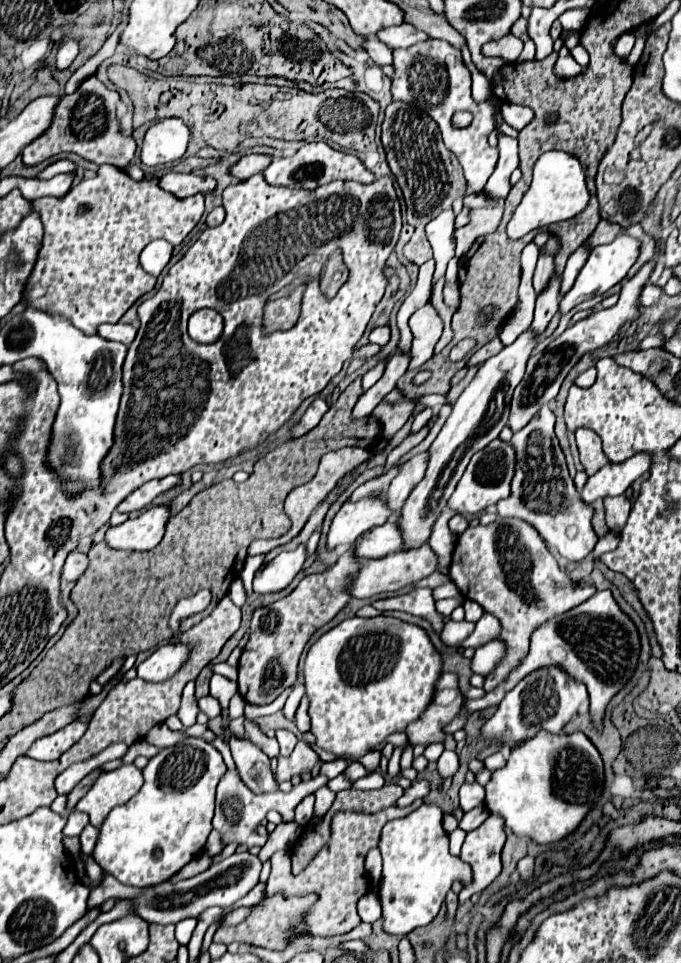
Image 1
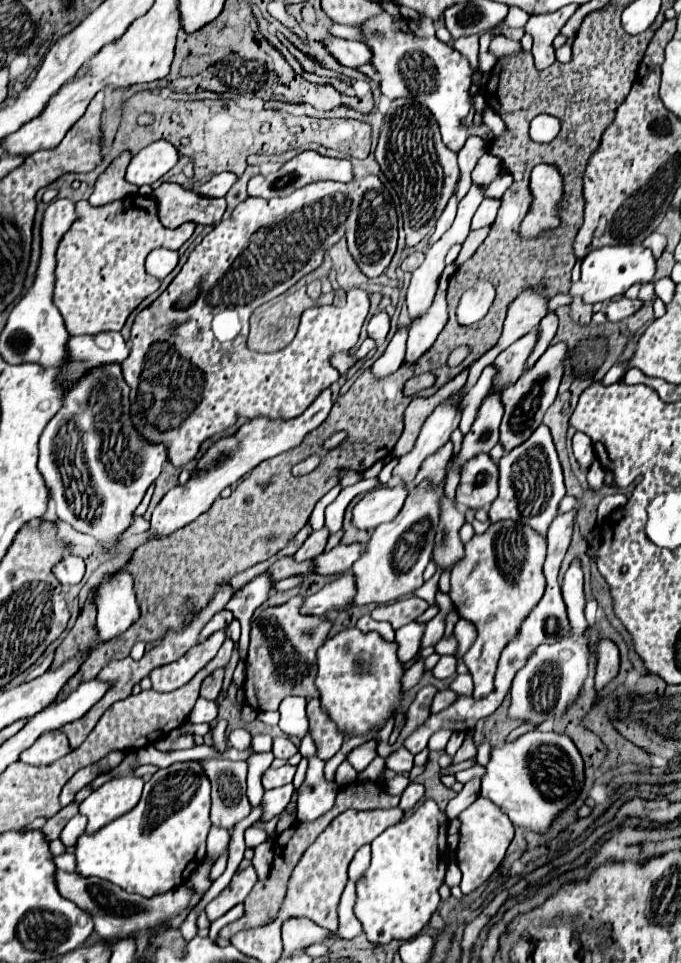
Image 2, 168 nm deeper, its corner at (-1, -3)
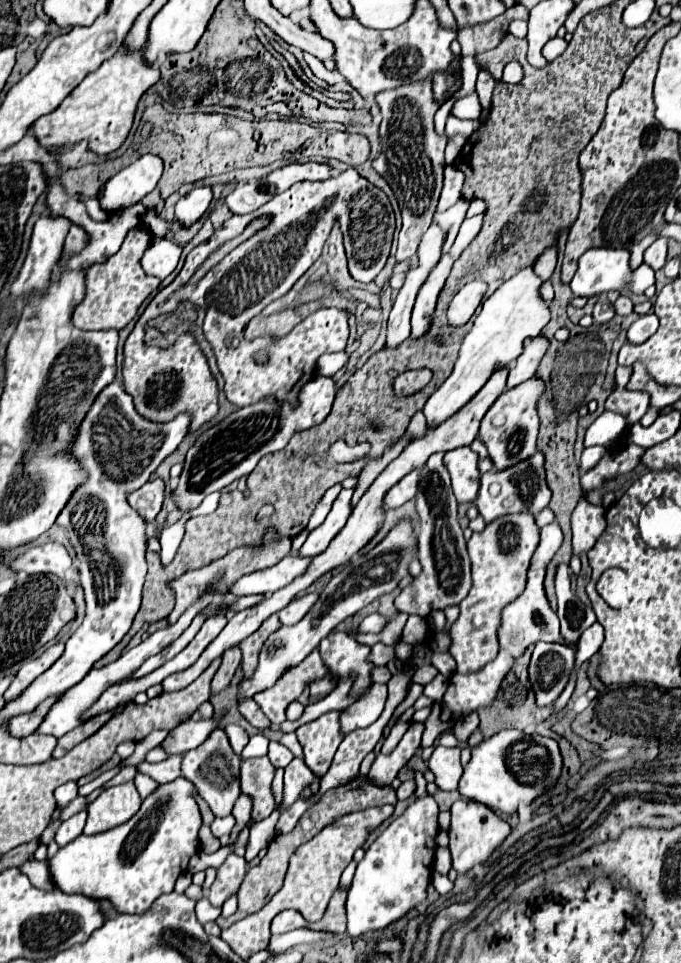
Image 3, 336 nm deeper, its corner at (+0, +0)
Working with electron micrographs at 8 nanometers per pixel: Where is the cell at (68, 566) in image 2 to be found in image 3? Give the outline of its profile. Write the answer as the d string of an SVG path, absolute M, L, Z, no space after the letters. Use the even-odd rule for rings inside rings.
M47 543L29 549L25 555L17 557L11 567L15 571L25 573L55 573L57 577L65 579L65 571L71 569L73 561L67 549L59 543Z

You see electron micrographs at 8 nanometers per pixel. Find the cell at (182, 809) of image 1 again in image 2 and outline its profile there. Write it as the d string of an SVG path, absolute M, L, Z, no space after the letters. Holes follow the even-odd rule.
M180 762L170 768L158 770L150 782L146 782L144 792L136 808L126 816L110 822L96 834L84 834L76 842L76 874L78 876L96 876L108 880L130 894L140 894L152 898L164 894L172 888L184 884L196 868L206 858L206 834L210 830L210 782L202 772L198 762Z

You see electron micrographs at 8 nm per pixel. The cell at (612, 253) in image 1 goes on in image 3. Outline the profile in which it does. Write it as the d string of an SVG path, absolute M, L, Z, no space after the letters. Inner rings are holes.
M589 249L583 253L579 259L579 267L575 277L571 279L571 289L575 295L581 297L593 297L609 291L621 291L621 289L631 289L633 293L645 293L647 287L655 285L655 271L647 265L641 263L639 267L631 267L631 253L627 249Z

